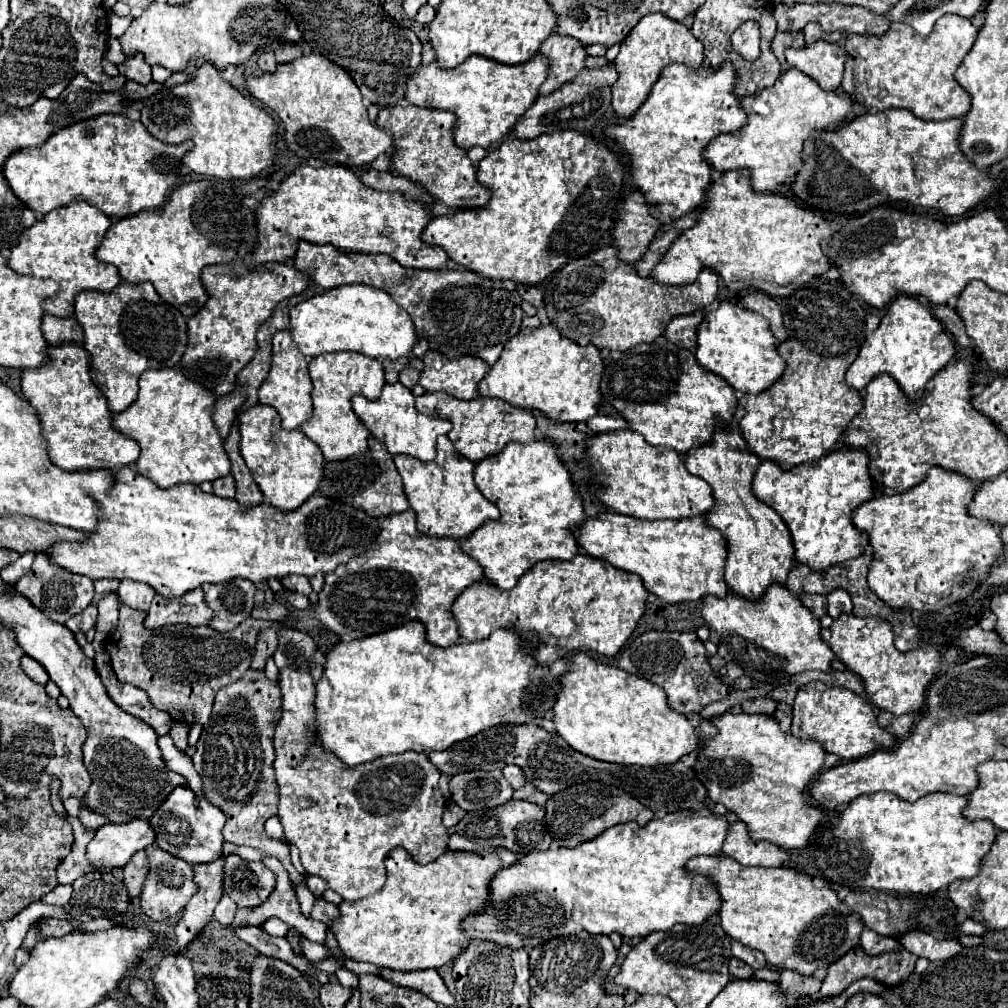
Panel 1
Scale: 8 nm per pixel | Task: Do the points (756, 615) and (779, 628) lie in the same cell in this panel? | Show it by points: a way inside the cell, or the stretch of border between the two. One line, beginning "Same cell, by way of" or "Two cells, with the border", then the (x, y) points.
Same cell, by way of (777, 614)

